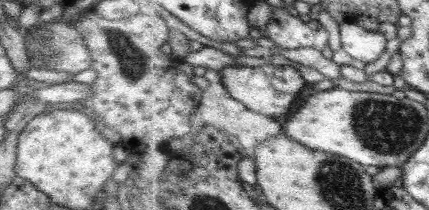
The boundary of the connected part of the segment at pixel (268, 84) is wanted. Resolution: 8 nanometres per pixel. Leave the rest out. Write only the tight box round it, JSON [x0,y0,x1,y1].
[222,64,308,117]

